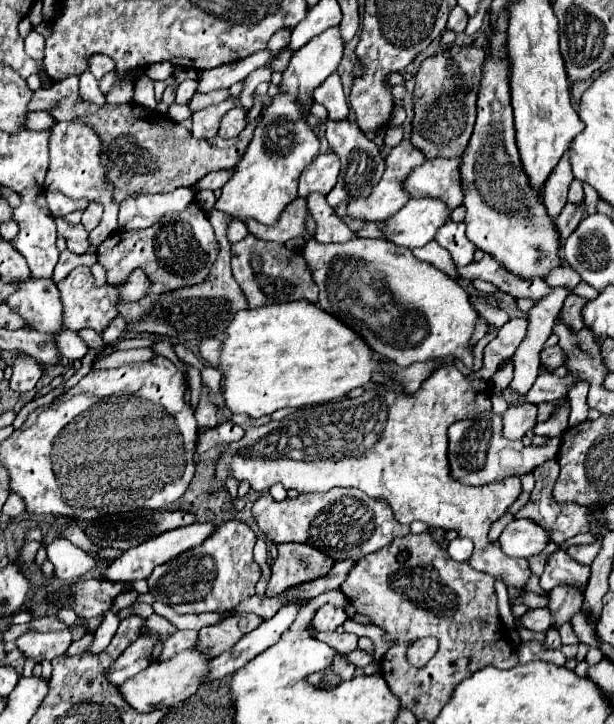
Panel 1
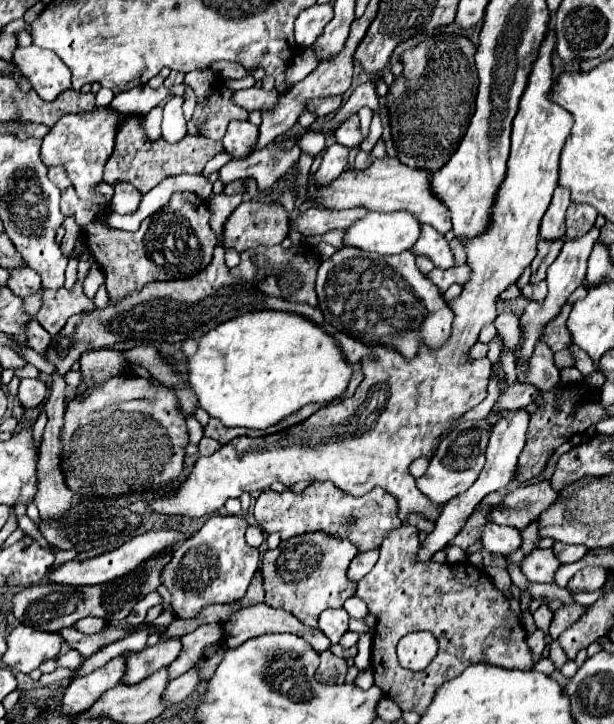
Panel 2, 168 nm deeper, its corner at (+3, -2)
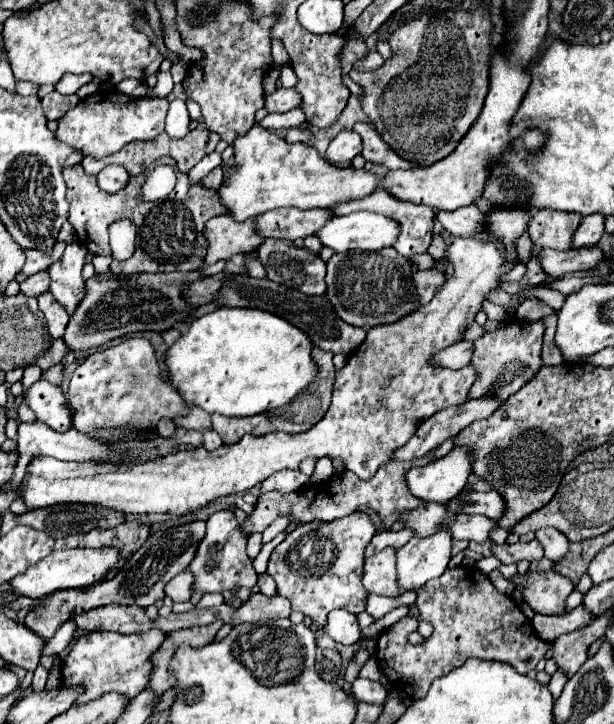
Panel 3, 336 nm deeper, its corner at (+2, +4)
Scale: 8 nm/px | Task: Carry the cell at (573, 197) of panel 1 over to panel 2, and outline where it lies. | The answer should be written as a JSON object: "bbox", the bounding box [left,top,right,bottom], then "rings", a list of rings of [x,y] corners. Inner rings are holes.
{"bbox":[566,202,596,240],"rings":[[[572,202],[566,212],[566,240],[576,240],[586,234],[596,220],[596,210],[588,204]]]}

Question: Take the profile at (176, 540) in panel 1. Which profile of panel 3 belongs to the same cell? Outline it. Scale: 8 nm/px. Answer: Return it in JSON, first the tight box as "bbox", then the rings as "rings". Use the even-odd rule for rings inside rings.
{"bbox":[9,548,117,598],"rings":[[[69,548],[69,550],[59,550],[51,552],[37,564],[29,566],[23,574],[17,574],[15,578],[9,580],[11,592],[17,596],[27,596],[27,598],[45,598],[57,590],[69,590],[69,588],[85,588],[93,584],[93,580],[101,580],[109,568],[113,568],[113,560],[117,560],[117,554],[113,548]]]}

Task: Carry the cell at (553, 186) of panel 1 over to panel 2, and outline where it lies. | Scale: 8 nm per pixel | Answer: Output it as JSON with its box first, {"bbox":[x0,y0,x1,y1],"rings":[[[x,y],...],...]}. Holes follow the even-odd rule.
{"bbox":[540,186,570,240],"rings":[[[556,186],[552,202],[542,218],[540,224],[540,236],[544,240],[556,240],[556,238],[564,238],[564,216],[566,216],[566,208],[570,204],[570,190]]]}

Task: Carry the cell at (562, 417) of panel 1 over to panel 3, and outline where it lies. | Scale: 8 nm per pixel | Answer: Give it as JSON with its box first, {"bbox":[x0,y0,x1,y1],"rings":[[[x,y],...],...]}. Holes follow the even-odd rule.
{"bbox":[467,318,545,402],"rings":[[[513,318],[507,322],[507,326],[493,332],[485,332],[485,336],[475,340],[471,366],[475,368],[477,378],[469,390],[467,400],[495,396],[505,402],[509,396],[519,392],[527,384],[527,380],[541,368],[543,332],[545,332],[545,326],[541,320],[527,322],[521,326],[519,320]]]}

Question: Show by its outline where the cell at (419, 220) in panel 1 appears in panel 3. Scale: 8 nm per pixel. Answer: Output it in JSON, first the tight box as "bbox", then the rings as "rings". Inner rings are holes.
{"bbox":[315,212,397,252],"rings":[[[353,212],[349,216],[331,218],[315,236],[333,252],[375,252],[391,246],[397,232],[397,222],[385,216],[377,216],[375,212]]]}

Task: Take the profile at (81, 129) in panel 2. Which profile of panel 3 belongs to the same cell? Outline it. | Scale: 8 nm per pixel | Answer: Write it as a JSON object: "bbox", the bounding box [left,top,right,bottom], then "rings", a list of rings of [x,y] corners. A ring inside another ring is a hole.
{"bbox":[55,90,169,158],"rings":[[[99,90],[93,96],[79,100],[61,120],[55,132],[57,140],[77,148],[83,156],[105,158],[133,140],[153,140],[165,128],[169,102],[165,98],[133,98],[117,90]]]}

